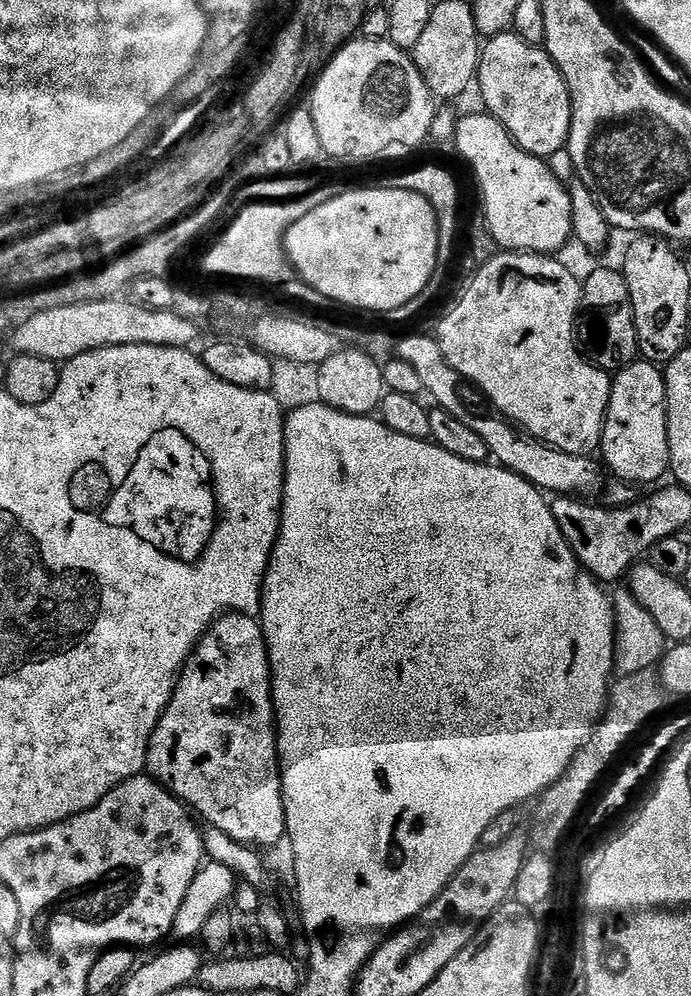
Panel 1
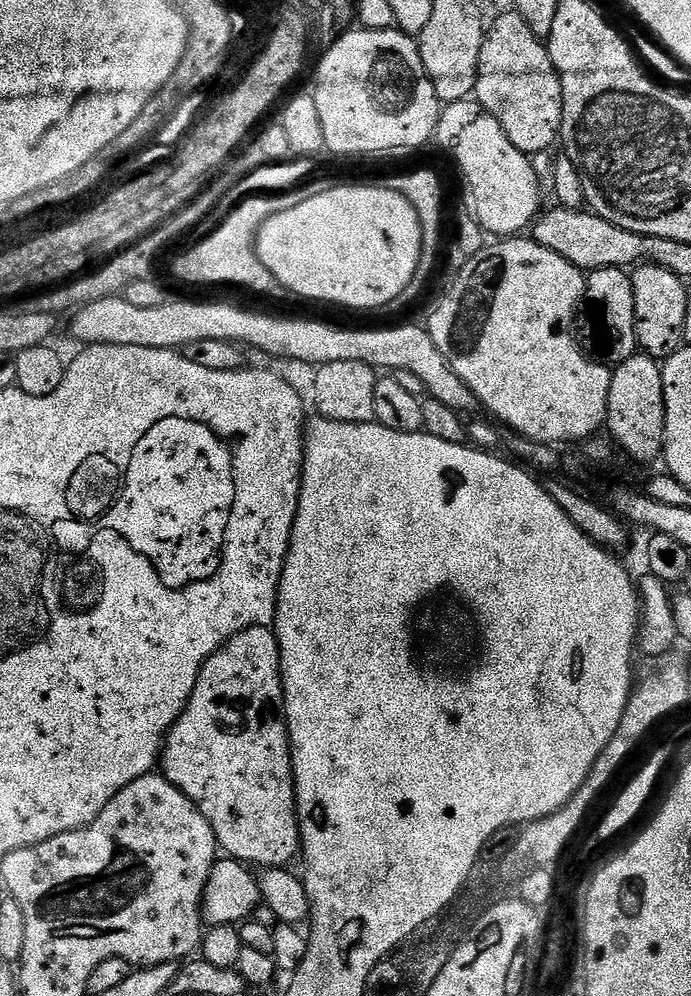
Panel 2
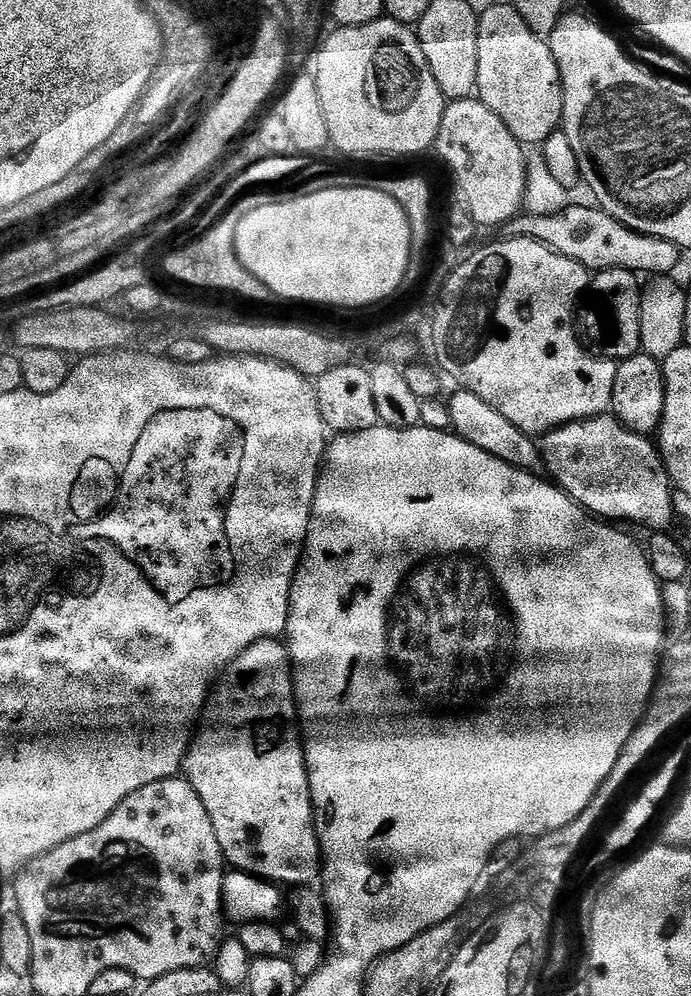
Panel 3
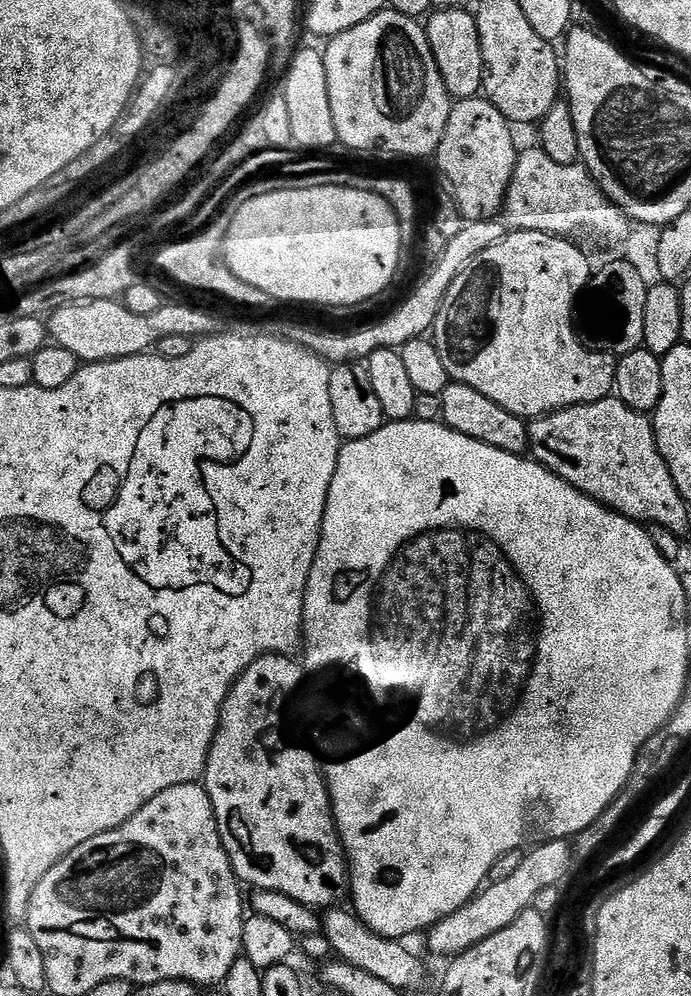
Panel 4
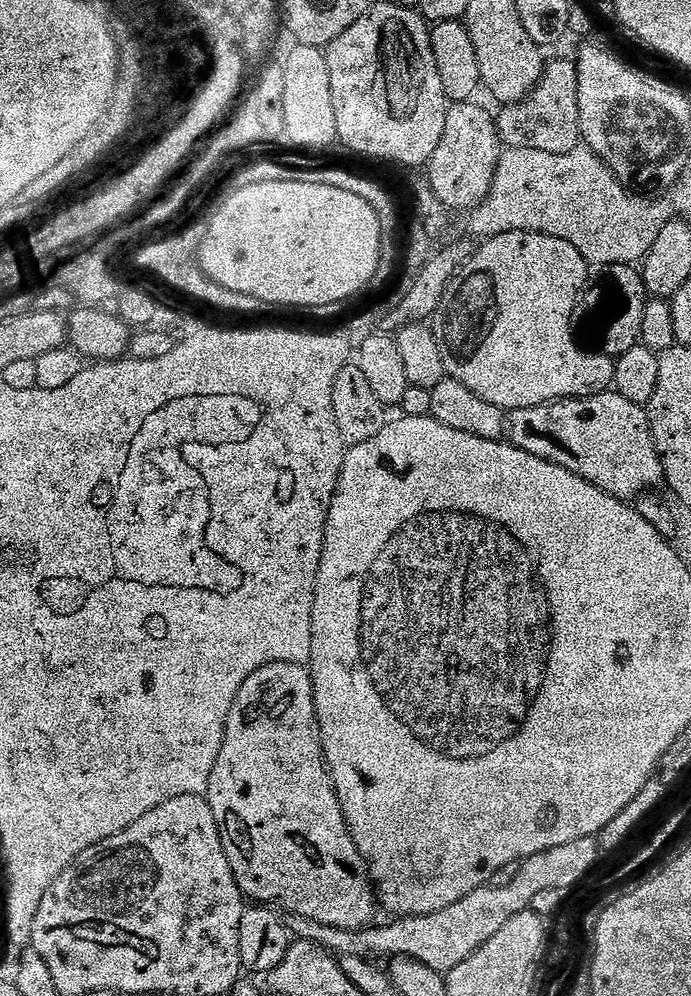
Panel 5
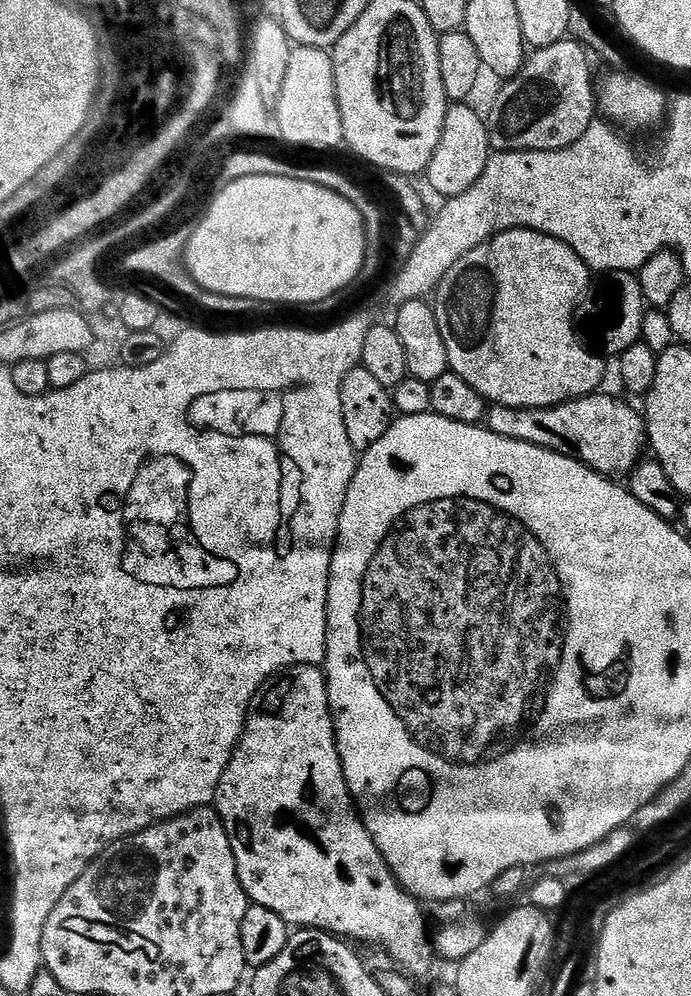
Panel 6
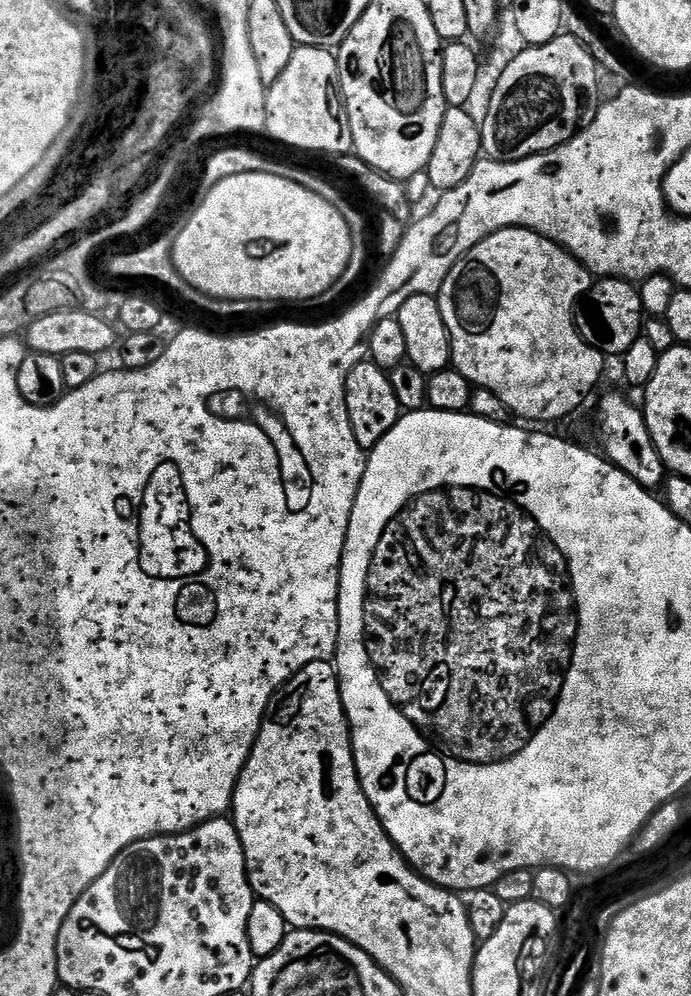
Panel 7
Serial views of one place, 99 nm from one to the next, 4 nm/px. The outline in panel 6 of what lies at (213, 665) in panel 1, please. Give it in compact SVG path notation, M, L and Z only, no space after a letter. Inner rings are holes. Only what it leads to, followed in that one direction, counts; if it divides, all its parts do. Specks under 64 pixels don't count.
M300 664L296 668L287 669L273 676L260 687L248 711L248 721L244 724L244 737L236 747L235 754L232 755L230 766L224 772L214 804L219 811L220 819L224 821L224 829L230 838L230 846L234 850L234 862L240 885L251 903L266 906L266 910L274 910L274 914L278 914L289 926L295 926L297 929L317 928L320 932L331 932L333 936L347 938L352 942L361 940L364 944L377 944L378 947L385 948L401 964L399 967L412 978L426 975L431 970L432 963L437 963L438 956L430 939L430 924L428 928L427 922L424 921L424 912L420 909L423 908L421 901L410 895L405 888L400 887L400 881L396 879L386 858L378 850L374 838L370 836L370 830L366 830L364 819L360 817L356 801L352 799L348 789L344 767L338 754L334 718L330 710L328 677L323 667Z

